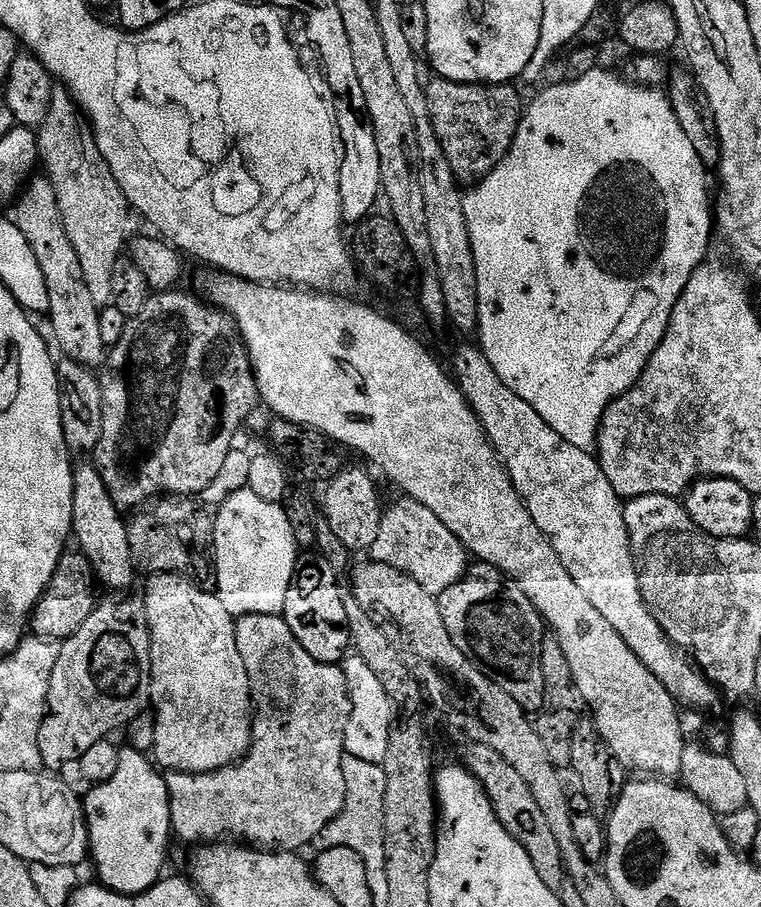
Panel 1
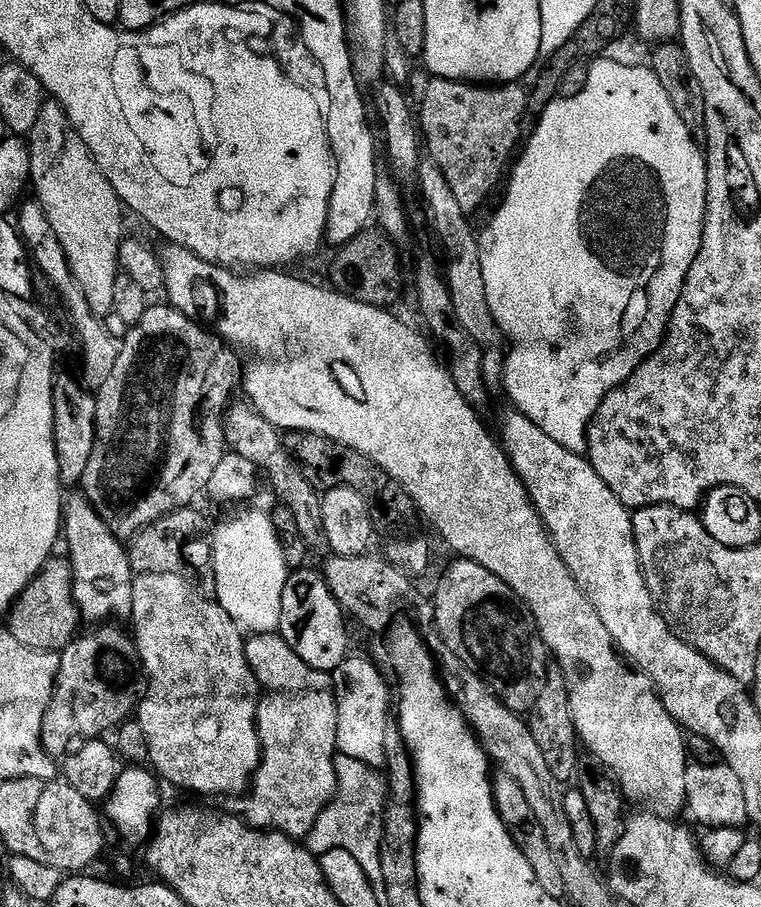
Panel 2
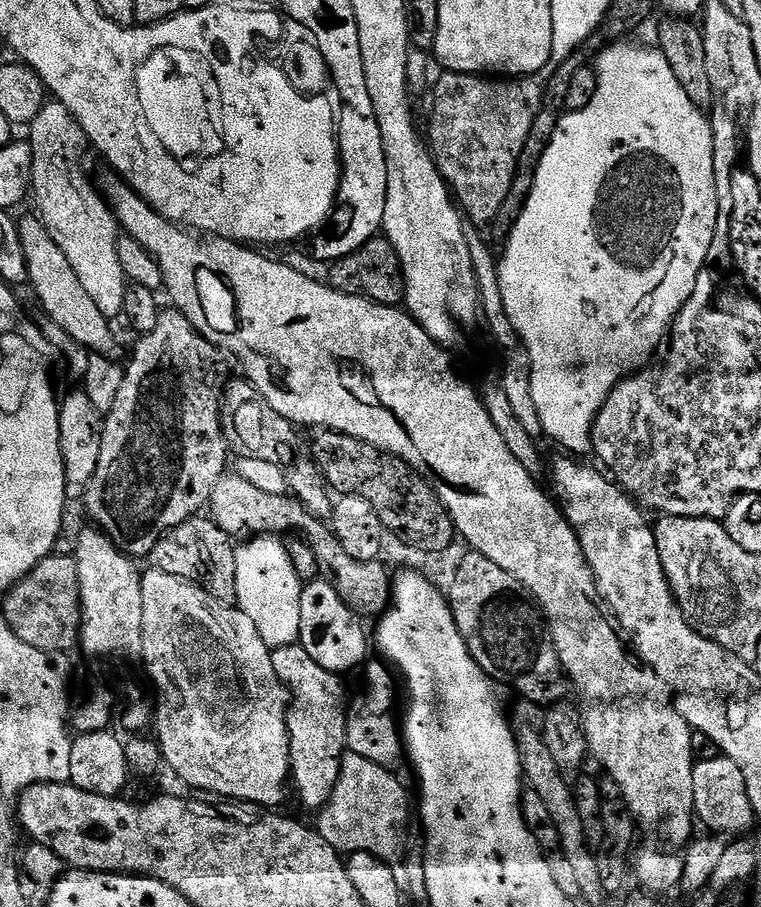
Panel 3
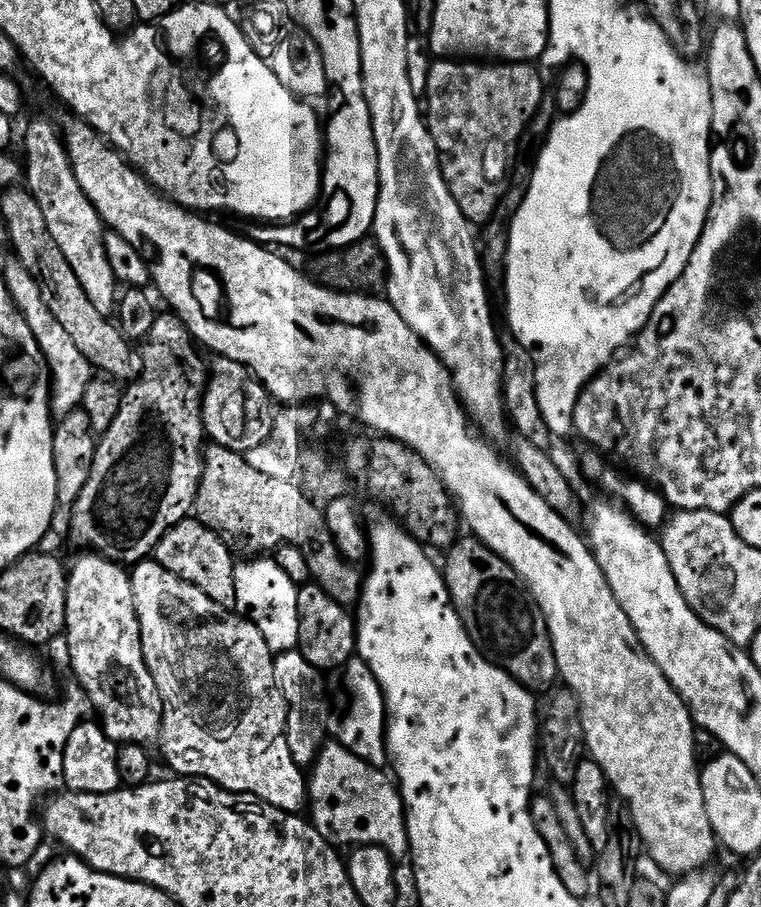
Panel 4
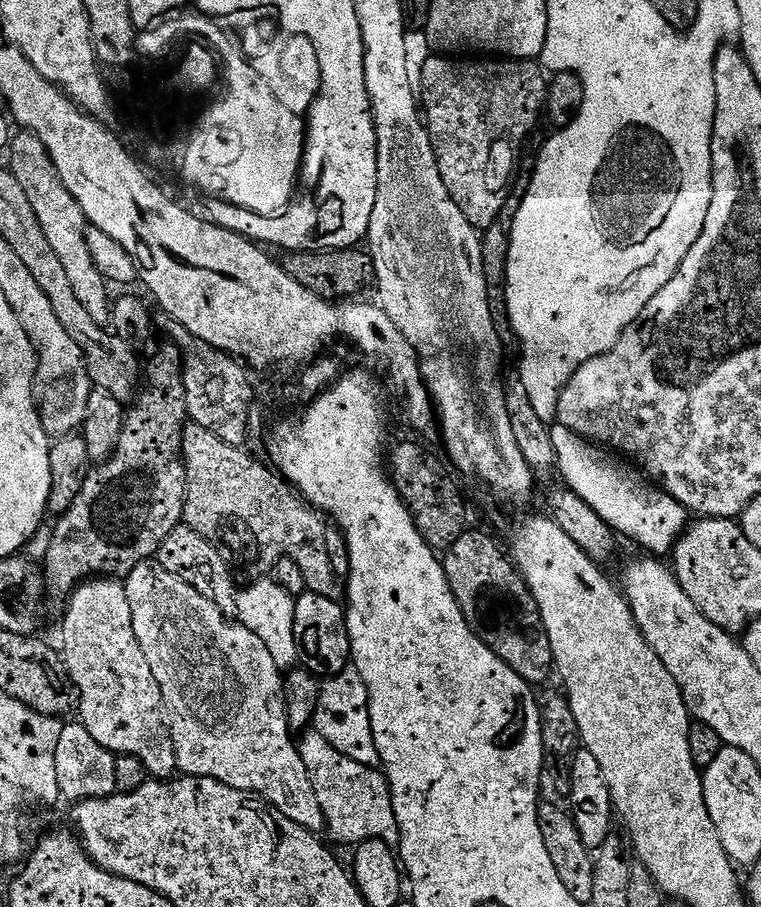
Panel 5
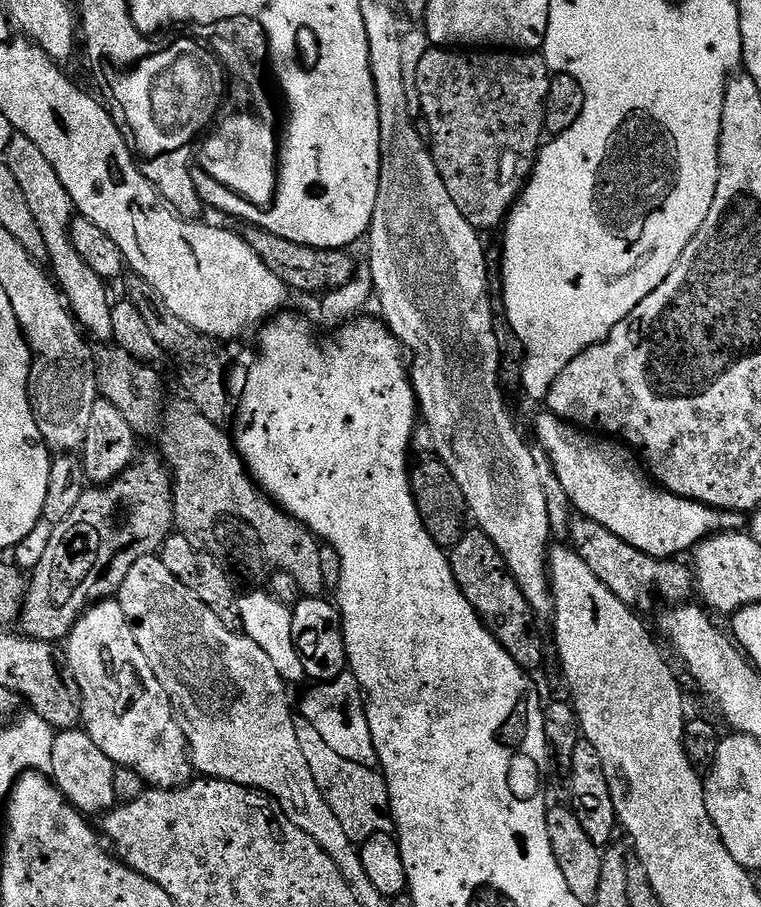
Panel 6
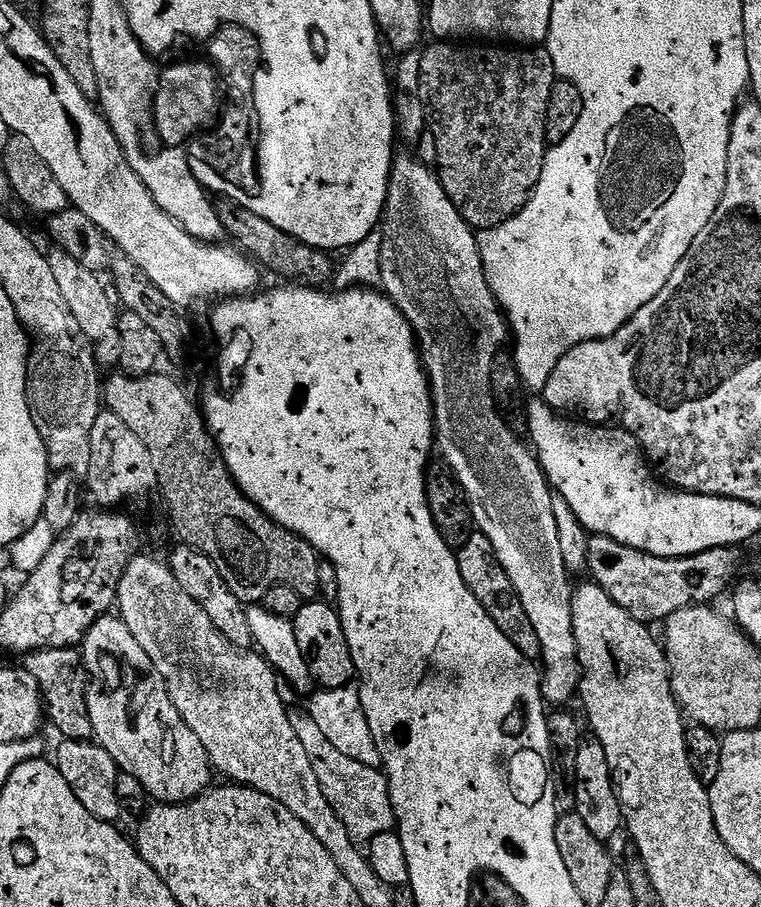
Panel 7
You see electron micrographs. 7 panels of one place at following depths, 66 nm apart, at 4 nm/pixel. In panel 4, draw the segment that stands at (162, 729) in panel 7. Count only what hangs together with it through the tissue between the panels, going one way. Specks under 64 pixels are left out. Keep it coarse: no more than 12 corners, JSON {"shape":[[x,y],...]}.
{"shape":[[69,571],[74,674],[117,745],[155,745],[163,704],[131,575]]}

